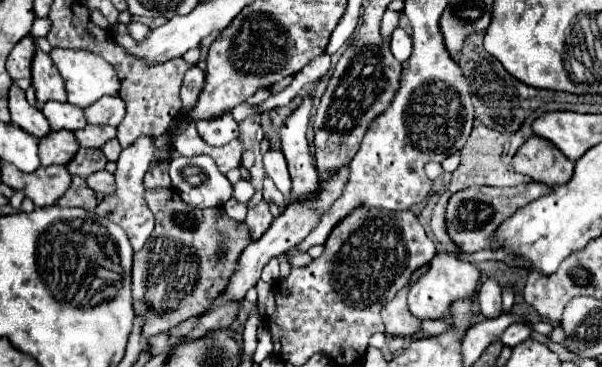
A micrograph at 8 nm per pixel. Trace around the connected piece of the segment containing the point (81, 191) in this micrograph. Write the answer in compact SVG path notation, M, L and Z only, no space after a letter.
M73 176L71 188L63 194L63 198L57 202L59 206L77 206L85 210L97 208L97 194L87 186L87 182L79 176Z

